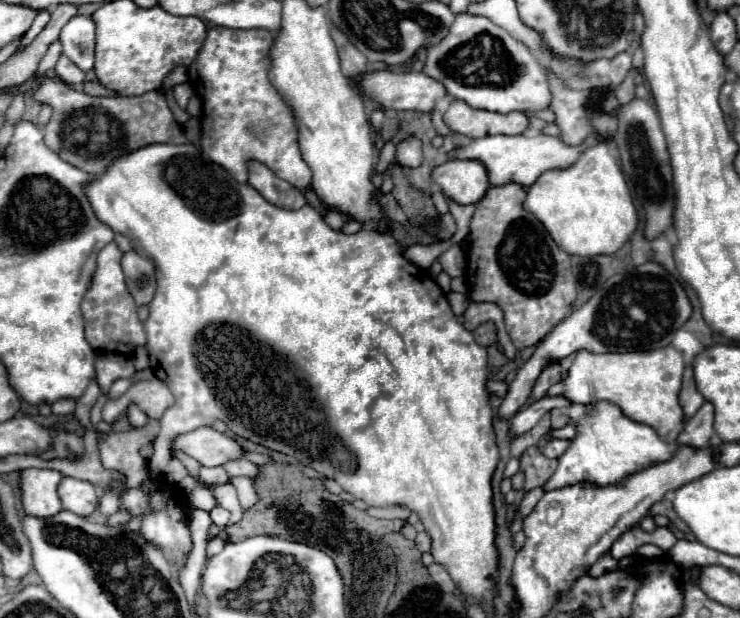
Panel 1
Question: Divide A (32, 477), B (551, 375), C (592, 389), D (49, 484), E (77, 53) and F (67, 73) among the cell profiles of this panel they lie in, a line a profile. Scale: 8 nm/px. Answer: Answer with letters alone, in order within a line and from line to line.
A D
B
C
E
F

